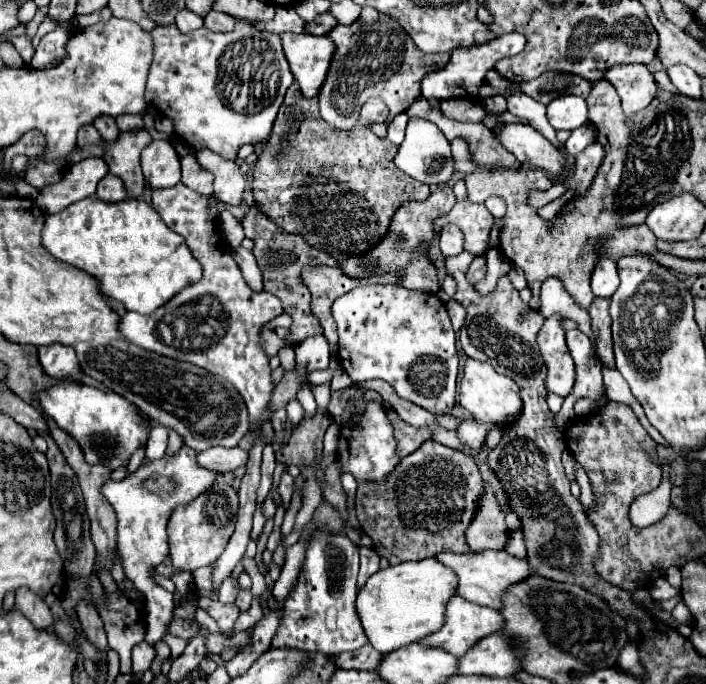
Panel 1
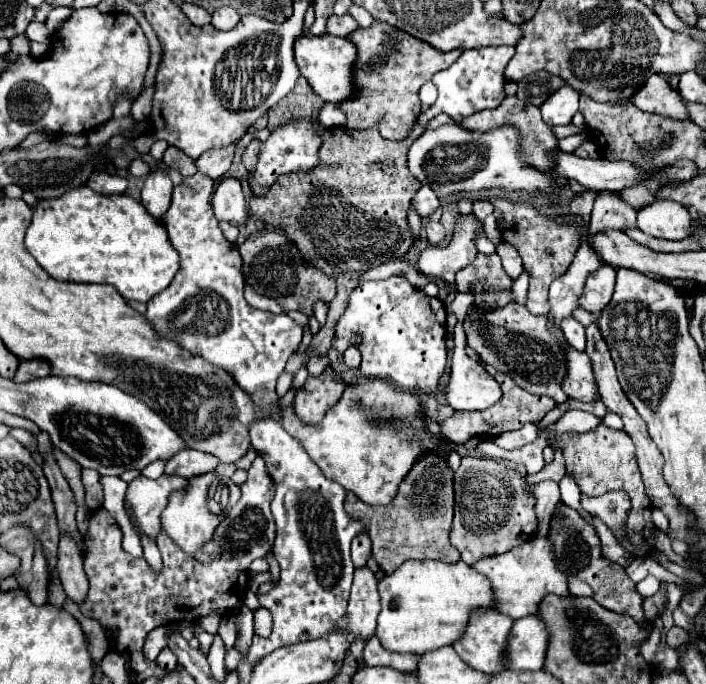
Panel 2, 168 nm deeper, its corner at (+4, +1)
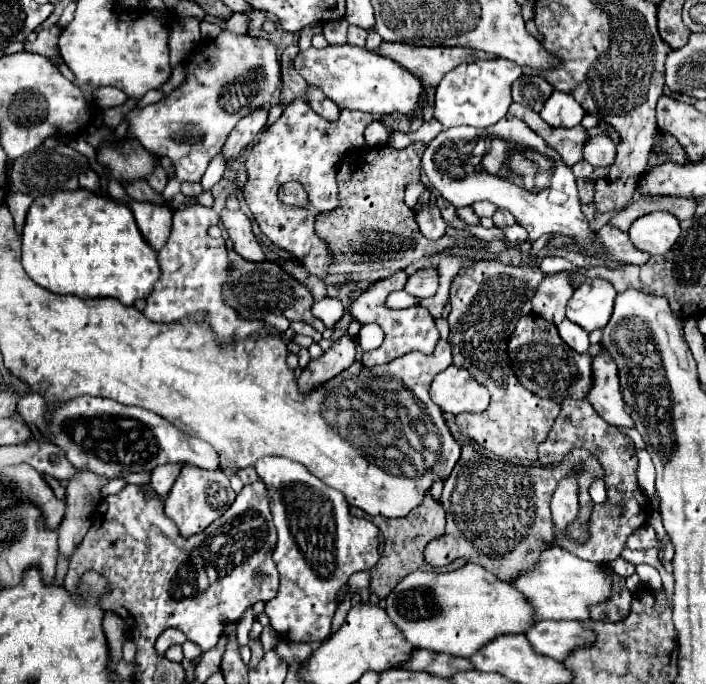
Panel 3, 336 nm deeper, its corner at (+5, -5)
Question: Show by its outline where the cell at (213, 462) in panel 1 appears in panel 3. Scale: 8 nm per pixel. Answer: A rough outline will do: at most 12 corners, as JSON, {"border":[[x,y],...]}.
{"border":[[161,464],[151,470],[151,486],[167,496],[181,464]]}

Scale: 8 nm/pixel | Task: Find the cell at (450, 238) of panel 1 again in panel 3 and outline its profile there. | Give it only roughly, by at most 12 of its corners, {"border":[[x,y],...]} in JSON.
{"border":[[435,204],[417,210],[421,234],[439,240],[445,234],[445,220]]}

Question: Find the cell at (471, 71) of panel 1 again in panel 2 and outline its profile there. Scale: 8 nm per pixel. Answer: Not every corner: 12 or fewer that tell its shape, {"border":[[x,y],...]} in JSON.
{"border":[[514,46],[464,50],[432,82],[438,100],[414,126],[440,112],[462,118],[504,100]]}

